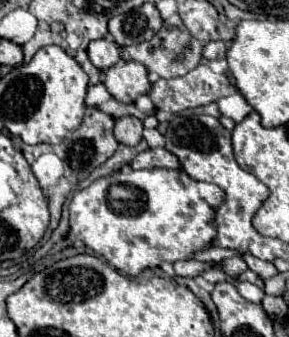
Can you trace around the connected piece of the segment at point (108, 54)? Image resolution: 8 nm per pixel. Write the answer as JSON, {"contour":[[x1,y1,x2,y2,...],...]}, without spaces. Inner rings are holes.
{"contour":[[93,40,89,46,87,46,87,54,89,54,89,60,93,62,95,68,99,70,107,70,111,68,115,62,119,62,119,46,111,40]]}

